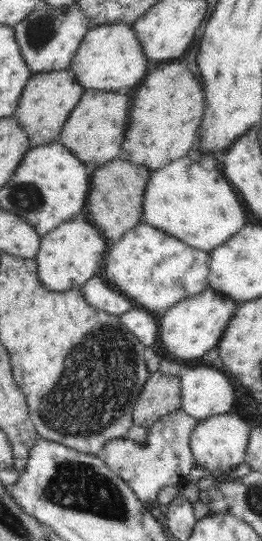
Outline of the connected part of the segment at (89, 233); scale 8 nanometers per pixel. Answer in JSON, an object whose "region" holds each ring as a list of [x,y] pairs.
{"region":[[[83,213],[63,222],[40,239],[35,256],[37,275],[48,290],[64,292],[81,286],[101,274],[110,241],[87,219]]]}

